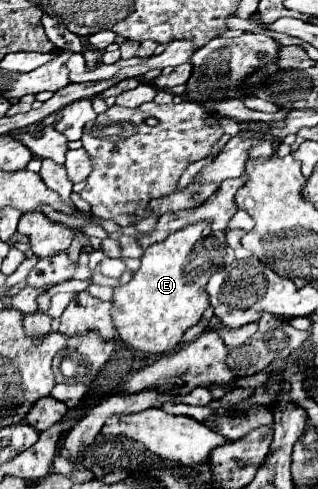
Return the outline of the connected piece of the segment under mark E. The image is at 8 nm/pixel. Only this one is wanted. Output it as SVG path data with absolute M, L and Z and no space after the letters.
M196 222L170 234L164 242L148 246L132 280L114 290L112 318L118 336L128 346L148 354L172 352L184 332L198 324L202 312L210 306L206 282L232 260L234 250L228 246L224 232L212 230L210 222Z

